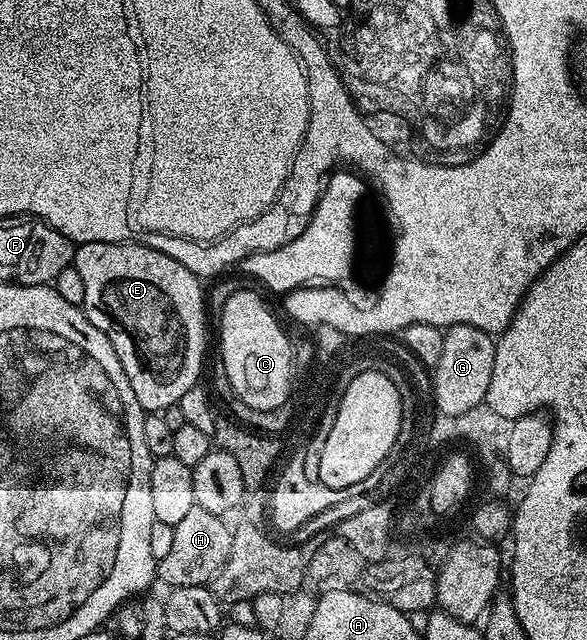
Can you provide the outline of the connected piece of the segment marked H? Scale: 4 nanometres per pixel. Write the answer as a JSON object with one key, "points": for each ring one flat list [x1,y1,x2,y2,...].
{"points":[[194,507,188,510,181,522,174,524,172,547,168,555,156,564,156,576,166,583,167,589,184,586,209,585,214,575,228,562,228,554,232,550,232,528,223,517,212,514,212,510]]}

